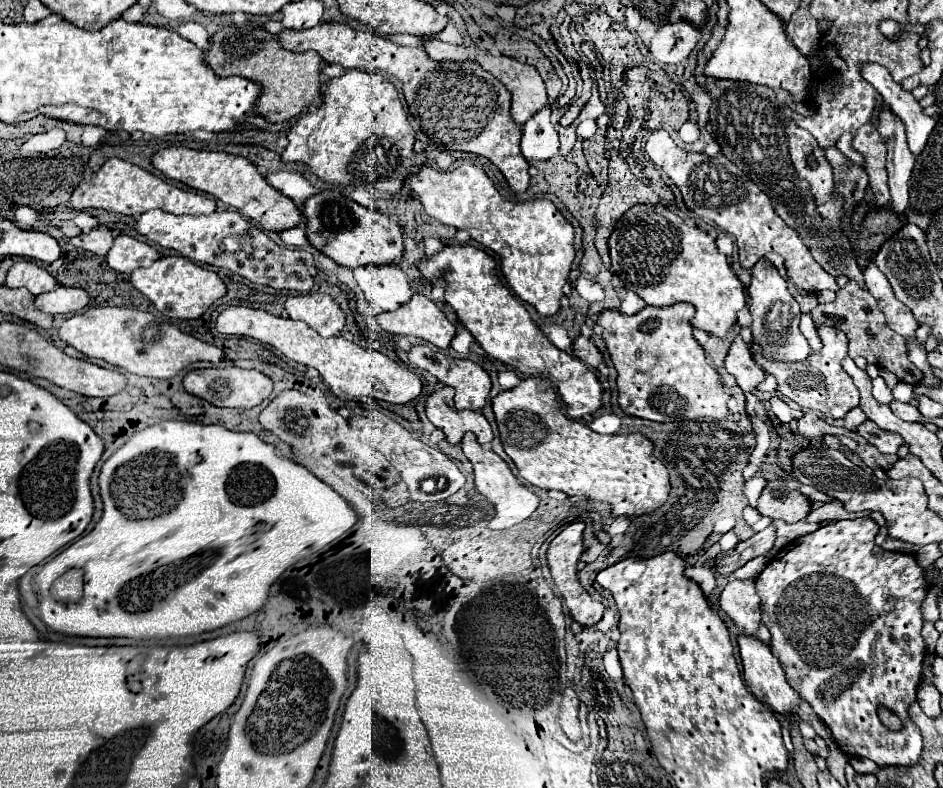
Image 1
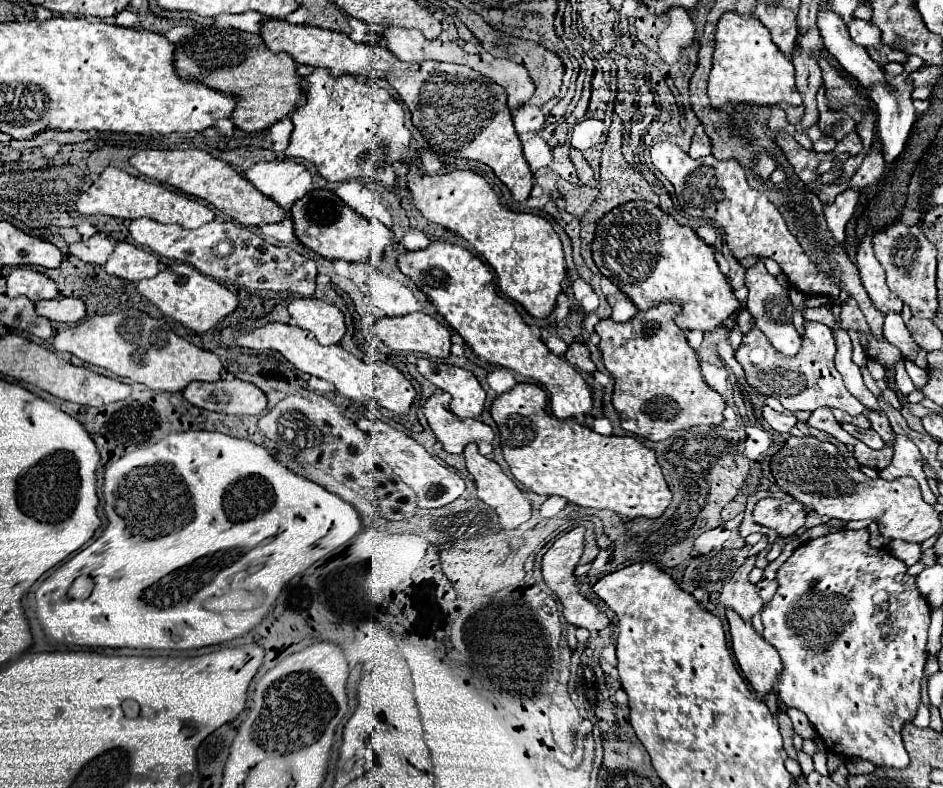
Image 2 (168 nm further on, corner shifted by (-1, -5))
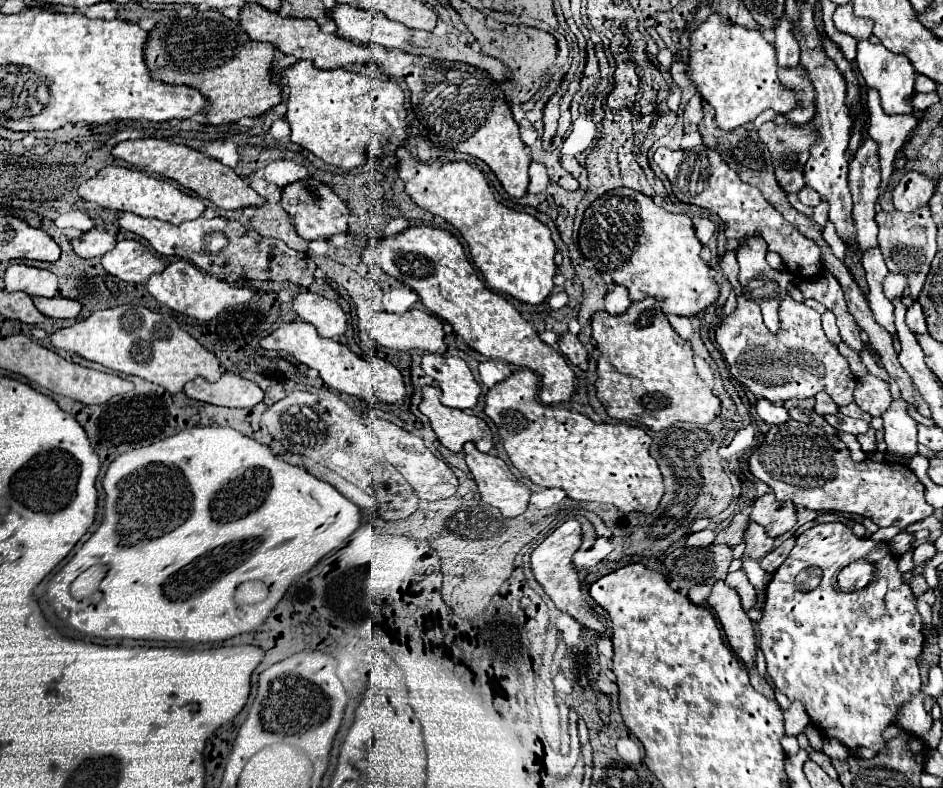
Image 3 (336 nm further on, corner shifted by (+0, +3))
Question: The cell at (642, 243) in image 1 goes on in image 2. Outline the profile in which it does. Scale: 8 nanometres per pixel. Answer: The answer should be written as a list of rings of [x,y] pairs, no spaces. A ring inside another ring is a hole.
[[[635,200],[607,212],[597,222],[593,240],[593,260],[599,266],[601,274],[607,276],[615,286],[619,286],[619,290],[625,296],[629,296],[639,310],[649,310],[661,302],[681,304],[683,312],[675,318],[675,322],[683,330],[711,332],[717,326],[721,326],[729,316],[741,310],[741,302],[735,298],[733,288],[727,282],[727,276],[719,270],[715,250],[709,244],[705,244],[695,234],[693,228],[677,224],[669,214],[659,210],[655,204]]]

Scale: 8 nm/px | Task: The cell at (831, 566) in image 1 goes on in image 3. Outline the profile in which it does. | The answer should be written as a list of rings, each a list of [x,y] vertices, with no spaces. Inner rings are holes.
[[[832,522],[832,524],[818,524],[806,532],[802,532],[798,538],[796,538],[796,546],[792,548],[792,552],[788,554],[788,558],[782,562],[782,566],[774,572],[768,588],[766,588],[766,604],[764,604],[764,616],[758,624],[758,630],[760,630],[760,646],[764,648],[764,656],[766,656],[766,670],[768,670],[768,676],[772,678],[774,686],[784,692],[792,702],[798,700],[804,704],[812,724],[828,738],[836,738],[838,742],[842,742],[846,748],[858,748],[858,746],[866,746],[866,748],[872,748],[876,752],[880,752],[886,742],[882,740],[882,730],[888,728],[898,712],[898,708],[908,702],[914,692],[920,688],[920,674],[918,674],[918,656],[922,652],[922,644],[924,644],[924,634],[922,634],[922,620],[920,620],[920,614],[916,610],[916,602],[914,602],[914,596],[912,596],[912,590],[908,588],[908,584],[904,582],[902,578],[902,572],[898,570],[898,564],[896,564],[896,556],[890,552],[890,546],[886,542],[874,542],[872,538],[858,538],[852,534],[852,530],[840,522]],[[856,560],[866,560],[870,564],[874,564],[874,580],[858,590],[858,592],[852,592],[852,594],[844,594],[840,592],[838,584],[836,584],[836,576],[838,572],[856,562]]]

